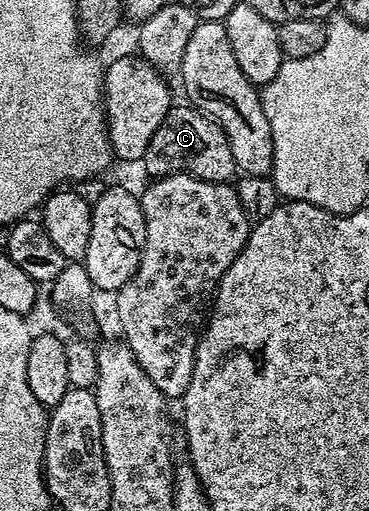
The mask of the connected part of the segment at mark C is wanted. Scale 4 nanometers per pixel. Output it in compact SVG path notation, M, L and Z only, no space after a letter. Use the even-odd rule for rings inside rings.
M188 103L174 104L163 123L159 123L155 135L149 140L144 165L150 173L148 176L153 179L172 173L189 173L204 181L229 183L234 180L233 173L238 172L235 155L231 155L231 143L227 143L227 135L221 126Z

